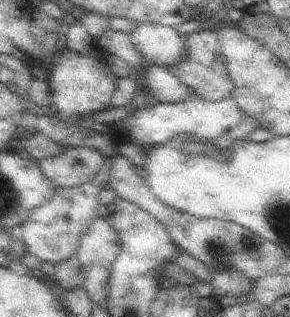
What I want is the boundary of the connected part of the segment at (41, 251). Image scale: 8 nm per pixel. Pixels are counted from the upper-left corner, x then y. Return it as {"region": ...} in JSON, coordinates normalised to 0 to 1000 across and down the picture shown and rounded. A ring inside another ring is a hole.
{"region":[[[366,495],[352,533],[310,577],[245,593],[200,587],[186,628],[152,647],[131,647],[117,672],[103,672],[103,691],[76,703],[69,738],[90,792],[124,804],[145,826],[169,823],[186,836],[238,811],[266,811],[283,748],[310,729],[324,691],[338,685],[338,612],[372,577],[379,546],[386,546],[386,498]]]}

